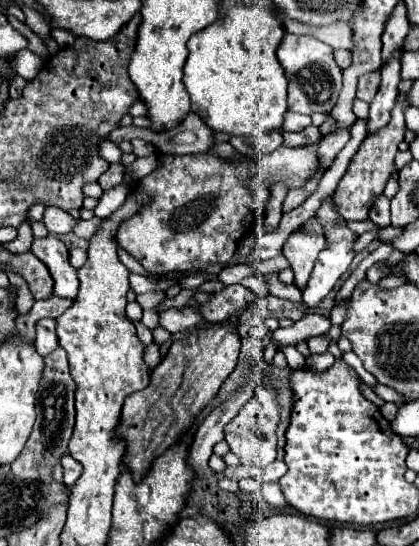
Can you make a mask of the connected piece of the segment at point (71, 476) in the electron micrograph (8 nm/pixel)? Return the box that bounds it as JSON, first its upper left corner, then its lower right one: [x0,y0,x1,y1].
[61,455,83,487]

